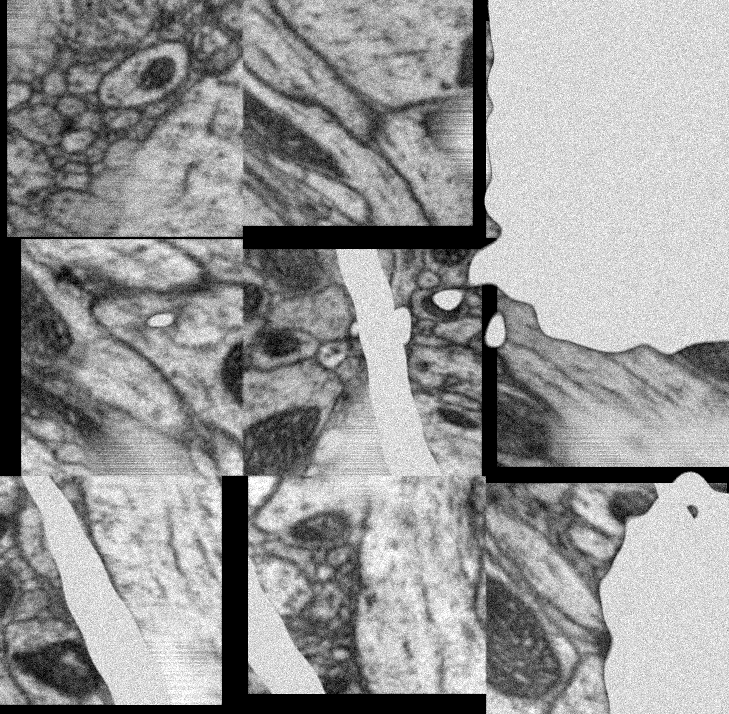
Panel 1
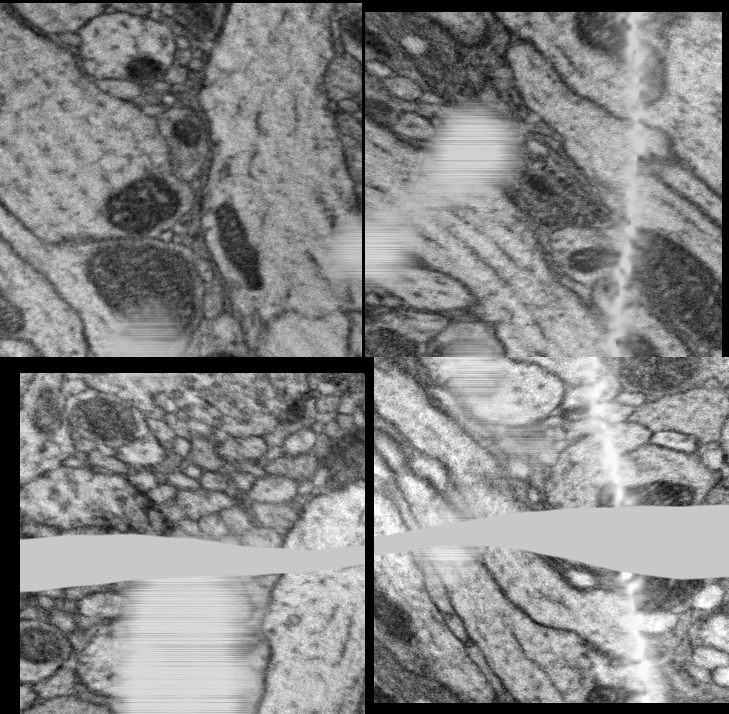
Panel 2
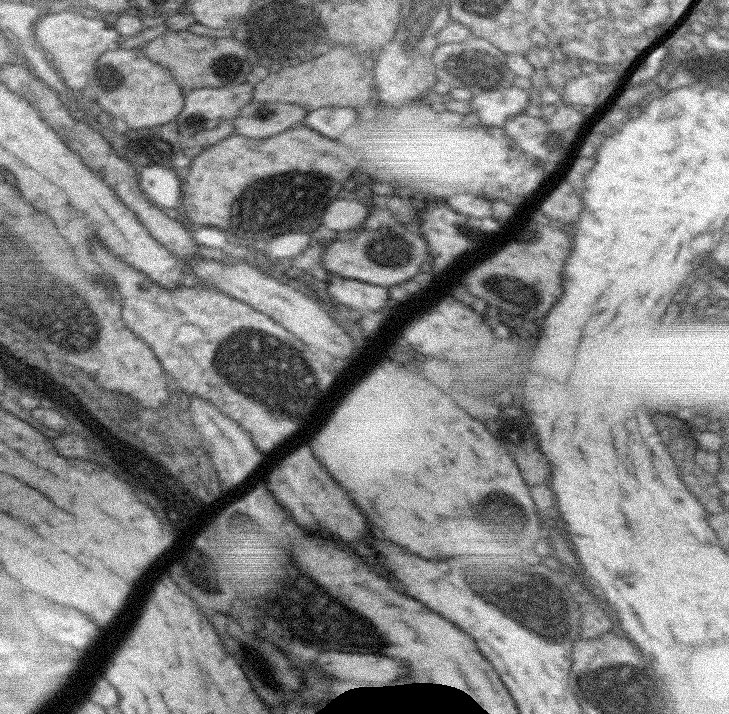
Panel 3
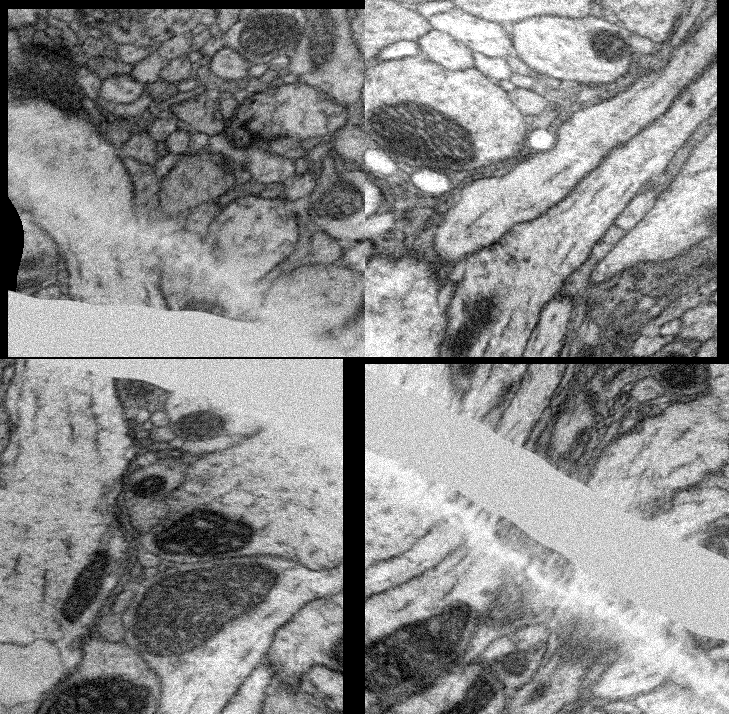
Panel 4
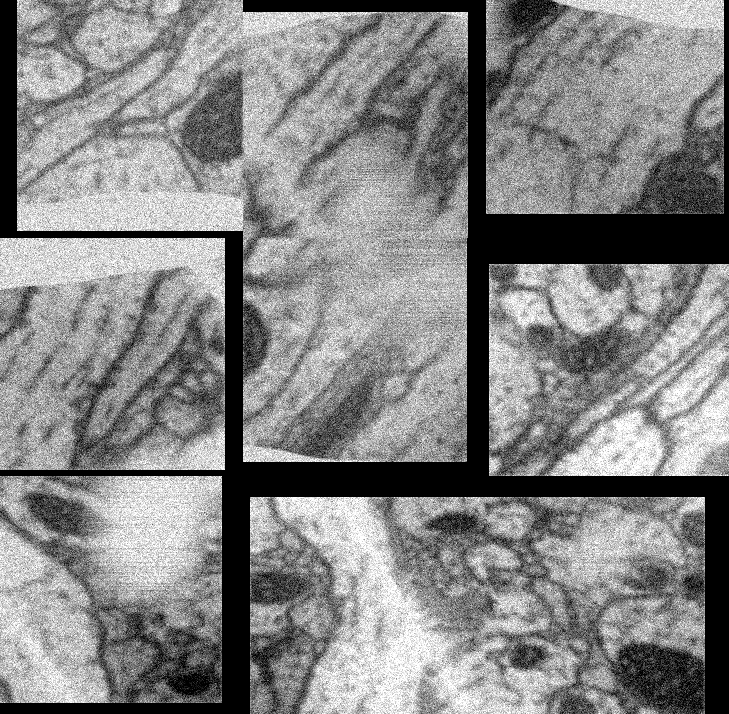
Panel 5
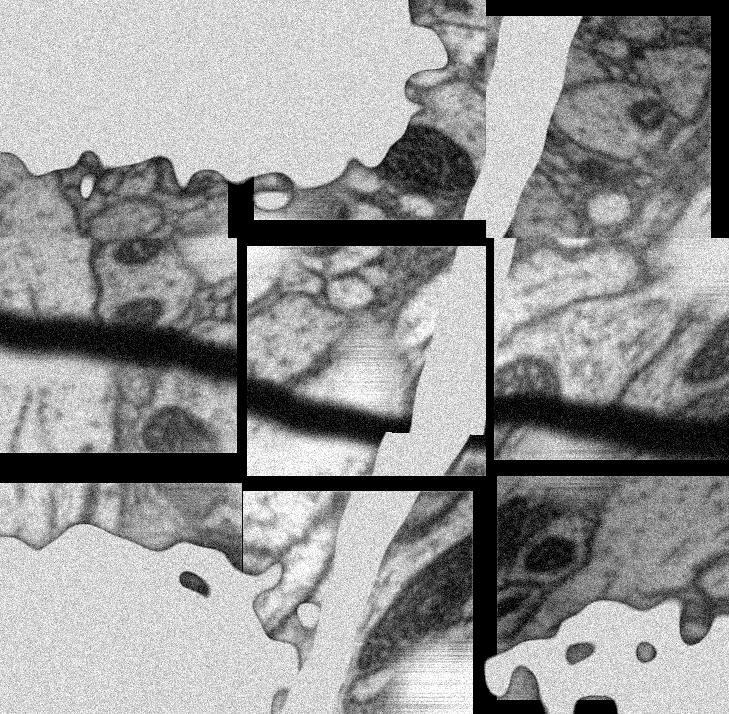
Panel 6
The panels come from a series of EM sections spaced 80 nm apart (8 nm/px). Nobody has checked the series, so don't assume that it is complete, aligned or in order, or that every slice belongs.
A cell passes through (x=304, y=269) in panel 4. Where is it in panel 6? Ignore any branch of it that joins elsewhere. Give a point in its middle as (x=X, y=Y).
(x=287, y=338)

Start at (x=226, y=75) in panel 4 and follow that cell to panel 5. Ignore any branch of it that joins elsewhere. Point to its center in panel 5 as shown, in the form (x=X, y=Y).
(x=487, y=554)

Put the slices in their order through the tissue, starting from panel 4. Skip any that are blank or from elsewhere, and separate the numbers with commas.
4, 2, 6, 3, 1, 5

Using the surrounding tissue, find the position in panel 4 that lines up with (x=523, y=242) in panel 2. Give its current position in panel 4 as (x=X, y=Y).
(x=572, y=619)

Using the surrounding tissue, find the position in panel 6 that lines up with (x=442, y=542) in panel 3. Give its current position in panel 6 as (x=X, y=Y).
(x=247, y=544)

